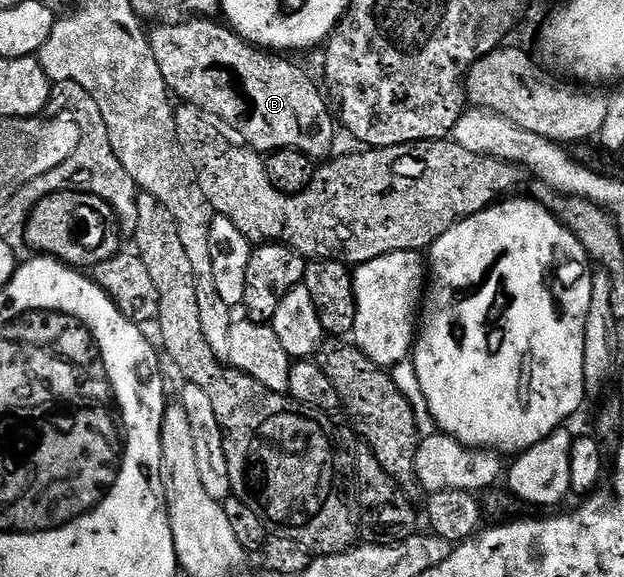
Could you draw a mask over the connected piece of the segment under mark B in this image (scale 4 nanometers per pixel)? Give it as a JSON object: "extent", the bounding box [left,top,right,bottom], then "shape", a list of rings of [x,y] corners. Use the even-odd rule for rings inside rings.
{"extent":[148,17,334,160],"shape":[[[188,17],[183,21],[161,22],[156,25],[160,27],[150,31],[148,43],[152,46],[154,61],[158,61],[158,69],[162,69],[162,77],[169,92],[177,100],[185,99],[201,107],[204,110],[201,112],[215,117],[221,124],[229,123],[244,138],[241,140],[254,151],[271,153],[281,149],[295,149],[312,156],[313,160],[323,160],[324,147],[332,143],[334,115],[330,107],[328,112],[327,105],[320,100],[320,91],[312,84],[311,77],[298,64],[291,63],[288,60],[291,58],[269,53],[241,39],[223,22],[212,22],[216,21],[208,17]]]}

